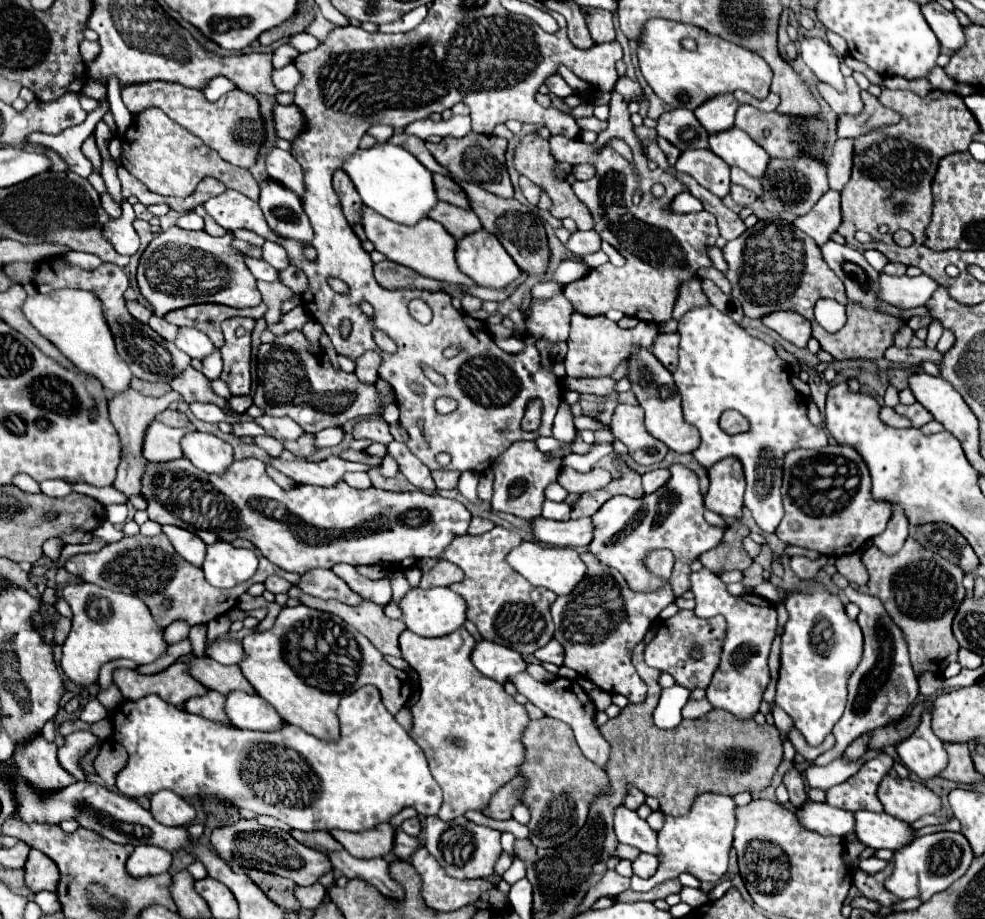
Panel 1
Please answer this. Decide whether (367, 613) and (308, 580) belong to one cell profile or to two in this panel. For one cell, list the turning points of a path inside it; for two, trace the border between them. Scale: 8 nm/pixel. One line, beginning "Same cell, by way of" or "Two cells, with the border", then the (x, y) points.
Two cells, with the border (293, 586), (304, 594), (323, 599), (339, 600), (350, 606), (358, 605), (363, 601)

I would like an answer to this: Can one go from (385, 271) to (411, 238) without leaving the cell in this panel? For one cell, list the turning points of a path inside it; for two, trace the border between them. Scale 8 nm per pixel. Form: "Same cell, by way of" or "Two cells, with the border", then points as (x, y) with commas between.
Two cells, with the border (386, 259), (402, 264), (402, 266), (410, 267), (422, 276), (427, 276), (443, 283)

